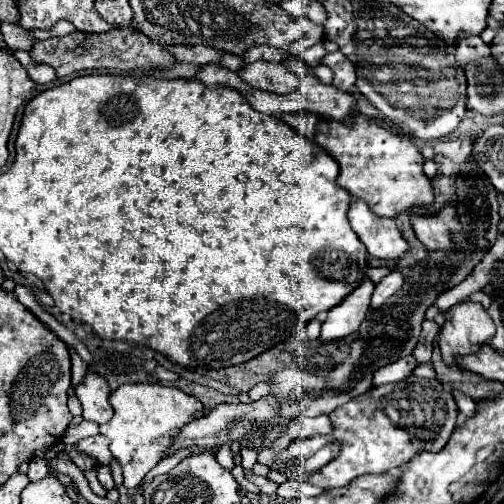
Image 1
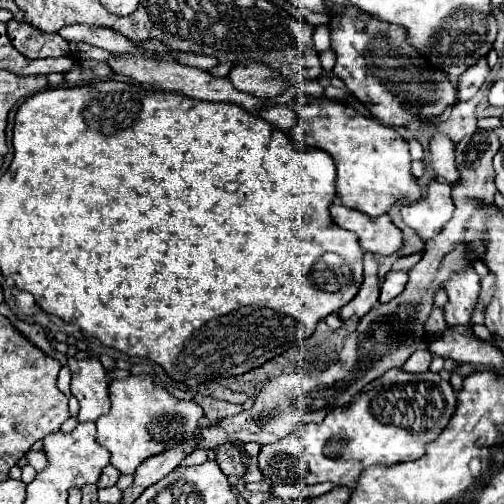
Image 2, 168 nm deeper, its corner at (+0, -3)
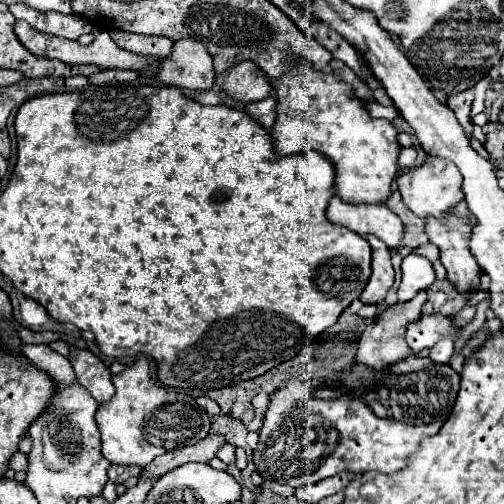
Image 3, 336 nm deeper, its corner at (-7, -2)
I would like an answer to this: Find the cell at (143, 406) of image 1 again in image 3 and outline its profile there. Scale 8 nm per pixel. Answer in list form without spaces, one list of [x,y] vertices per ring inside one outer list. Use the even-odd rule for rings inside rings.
[[[146,359],[136,361],[126,371],[112,377],[116,395],[112,401],[102,403],[96,421],[102,433],[102,455],[116,465],[146,467],[154,457],[164,455],[184,445],[194,445],[210,431],[208,413],[196,405],[194,397],[178,393],[168,387],[160,387],[150,377],[150,365]]]

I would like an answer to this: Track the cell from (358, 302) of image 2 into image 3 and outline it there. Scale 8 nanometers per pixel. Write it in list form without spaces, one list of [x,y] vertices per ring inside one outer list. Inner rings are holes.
[[[366,237],[372,247],[372,277],[360,295],[364,305],[376,305],[394,285],[394,269],[390,263],[390,249],[378,237]]]

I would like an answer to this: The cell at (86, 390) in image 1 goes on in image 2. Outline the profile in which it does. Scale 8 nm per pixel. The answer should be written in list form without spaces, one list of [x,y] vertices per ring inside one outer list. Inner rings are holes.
[[[69,358],[71,368],[71,394],[79,400],[79,420],[95,422],[111,408],[107,386],[109,378],[97,358]]]

